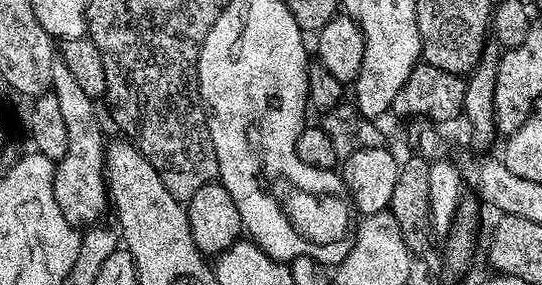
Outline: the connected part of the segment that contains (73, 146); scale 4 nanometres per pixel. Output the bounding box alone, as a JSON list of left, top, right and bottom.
[51,59,108,227]

